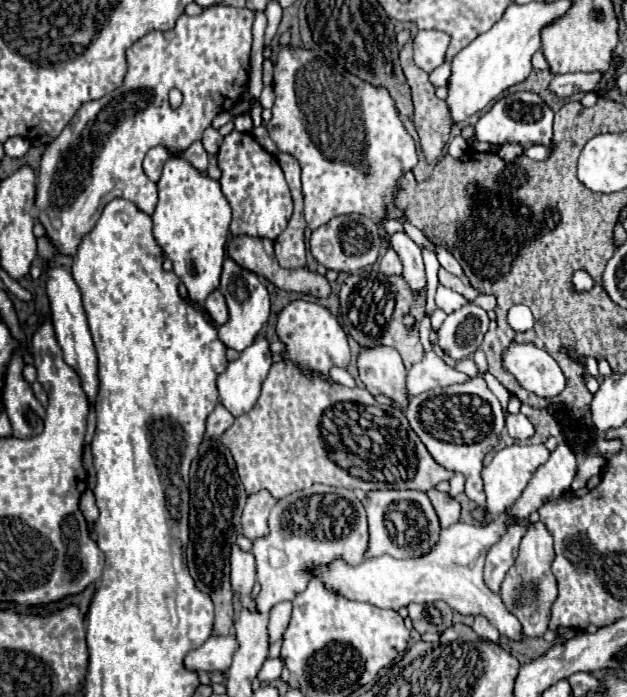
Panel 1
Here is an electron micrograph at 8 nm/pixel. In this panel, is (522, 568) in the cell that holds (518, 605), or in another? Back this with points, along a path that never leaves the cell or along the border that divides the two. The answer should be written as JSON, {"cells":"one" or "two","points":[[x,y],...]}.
{"cells":"one","points":[[530,598]]}

